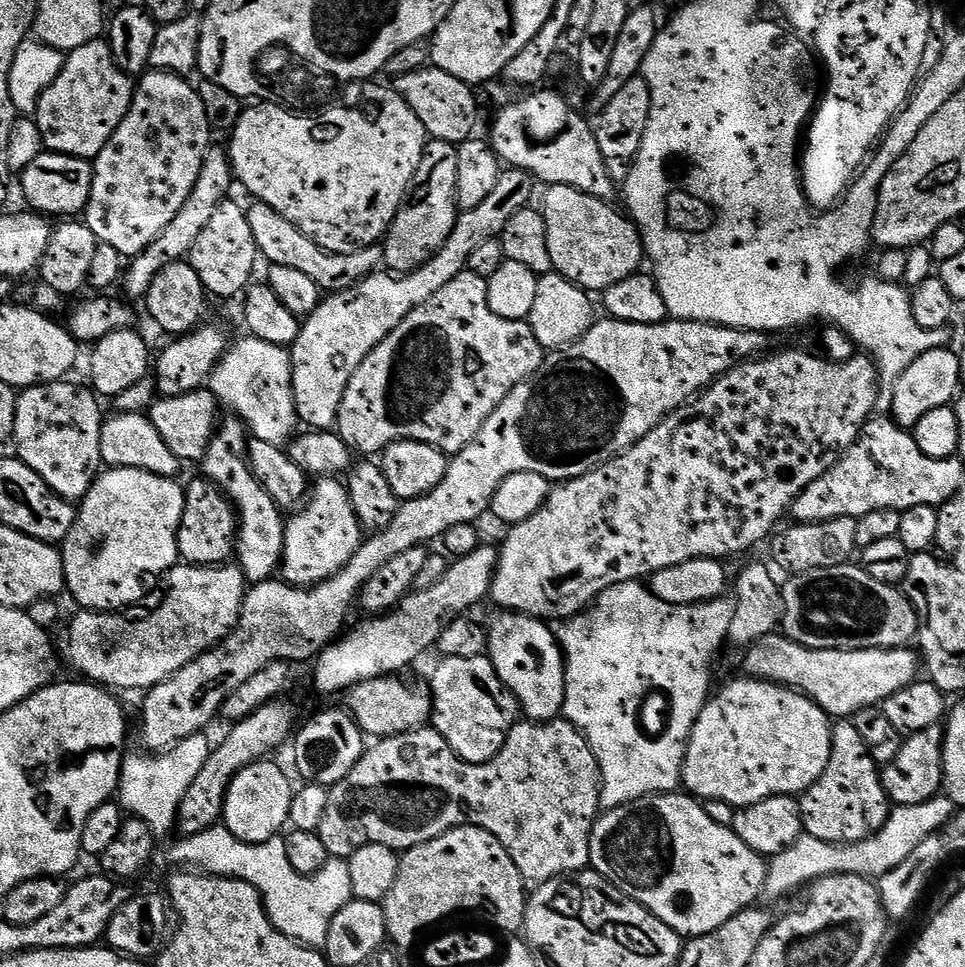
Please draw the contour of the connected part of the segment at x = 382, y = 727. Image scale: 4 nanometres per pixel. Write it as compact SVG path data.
M380 676L356 685L347 693L347 711L360 725L360 729L372 738L397 736L403 732L414 732L425 727L432 719L432 693L429 685L416 684L411 688L406 681L396 676Z

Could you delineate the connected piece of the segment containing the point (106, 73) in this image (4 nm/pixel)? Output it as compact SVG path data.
M105 39L91 40L76 48L67 55L61 74L41 94L37 104L34 119L42 131L45 149L64 156L95 159L129 112L135 85Z

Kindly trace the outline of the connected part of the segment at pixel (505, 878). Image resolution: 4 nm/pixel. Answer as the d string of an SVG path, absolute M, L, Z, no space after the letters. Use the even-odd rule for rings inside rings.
M471 826L451 828L446 834L409 848L400 856L398 878L394 878L390 894L382 901L388 940L396 943L397 949L408 948L417 943L416 938L423 928L431 929L436 926L431 924L446 916L450 918L461 912L480 912L480 909L487 910L487 917L505 933L519 933L528 908L524 888L526 881L518 866L514 866L510 854L502 842L494 838L494 834Z

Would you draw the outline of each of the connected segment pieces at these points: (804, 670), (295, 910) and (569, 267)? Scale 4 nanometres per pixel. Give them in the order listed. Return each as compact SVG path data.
M771 634L747 649L744 668L749 677L795 688L809 696L827 716L850 718L863 708L883 705L890 694L898 694L913 683L921 671L922 660L911 647L867 648L866 650L814 650L789 640L783 634Z
M217 826L197 836L181 839L181 844L172 848L172 856L177 865L210 876L225 876L242 882L250 882L264 897L264 908L273 926L286 938L305 944L308 948L323 950L326 938L330 934L330 922L342 906L354 899L350 886L350 866L347 859L329 858L326 866L318 874L307 876L298 874L290 866L290 857L286 855L286 839L275 838L264 844L247 844L230 832L225 826Z
M561 184L551 185L545 192L548 193L542 211L555 271L589 294L603 294L614 282L622 282L622 278L641 271L640 263L646 260L644 238L639 227L615 208L615 203Z

